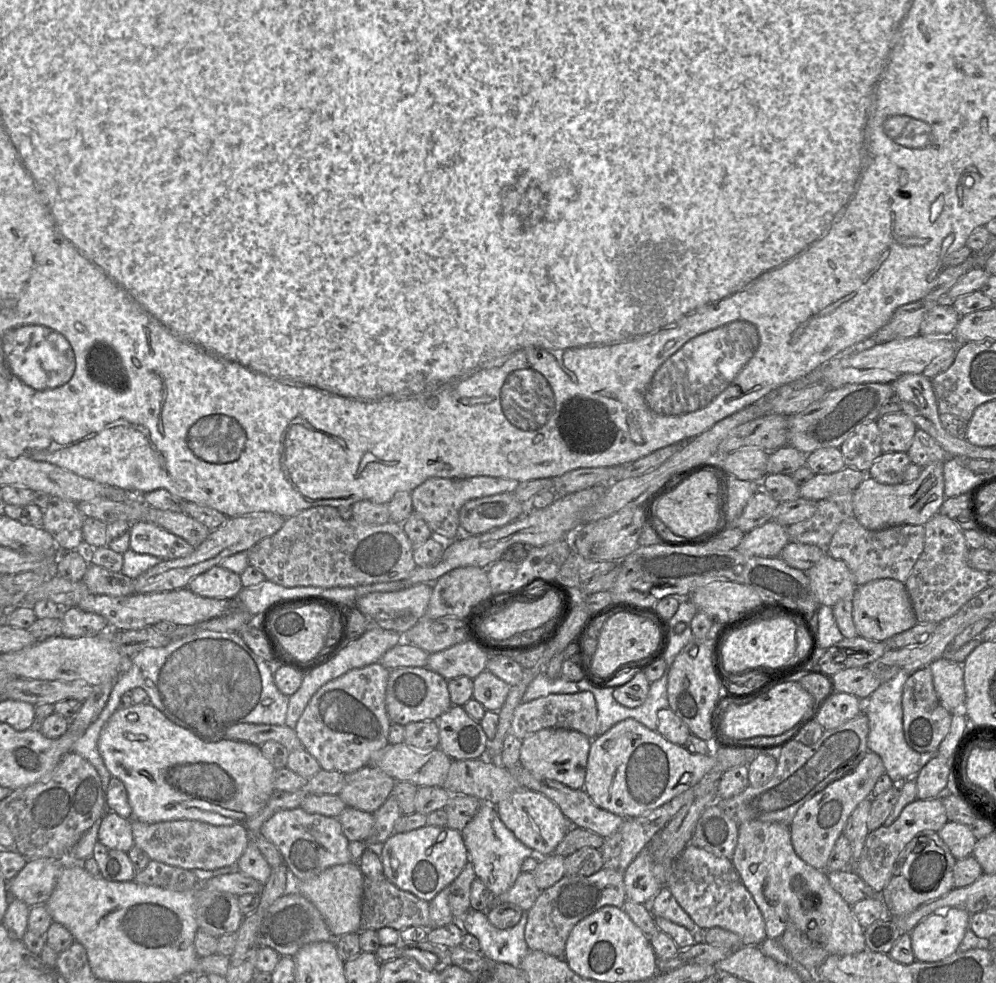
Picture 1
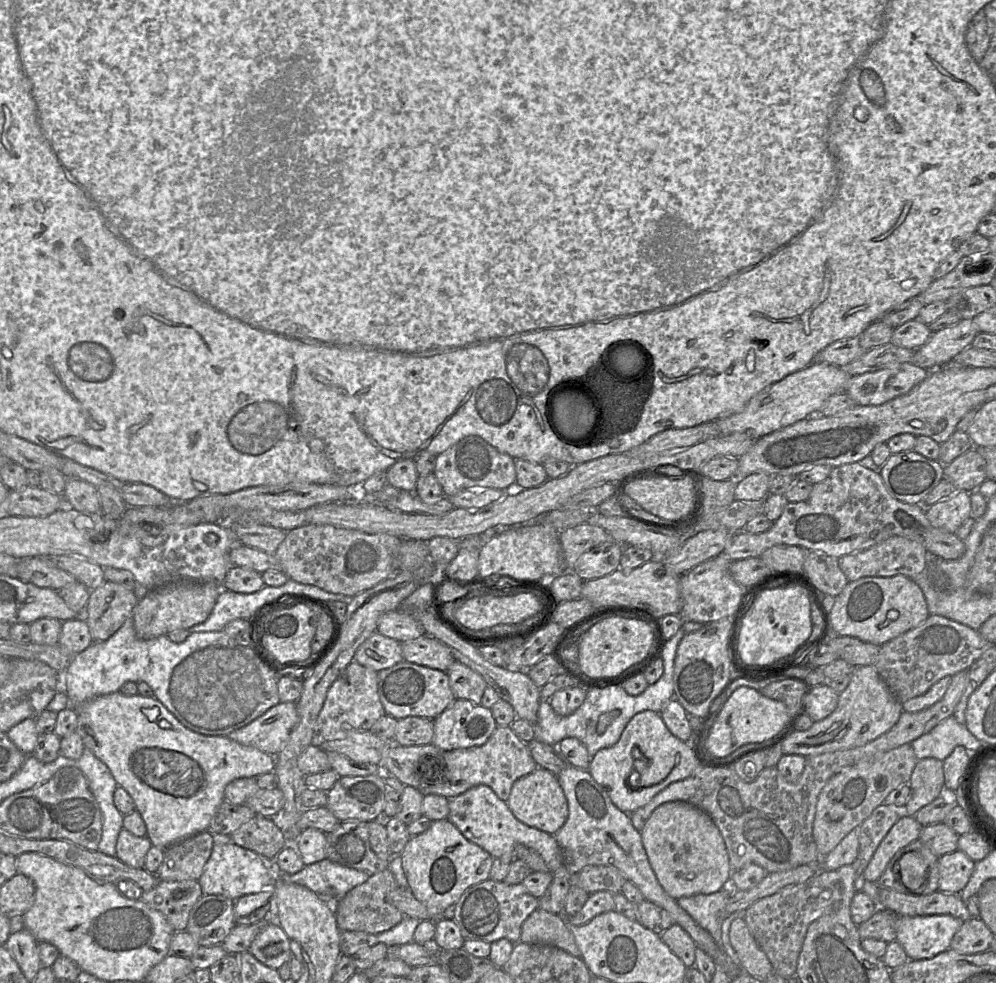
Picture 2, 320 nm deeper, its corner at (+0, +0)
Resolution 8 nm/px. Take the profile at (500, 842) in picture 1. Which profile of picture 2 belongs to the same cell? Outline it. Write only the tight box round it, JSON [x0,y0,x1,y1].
[447,785,564,873]

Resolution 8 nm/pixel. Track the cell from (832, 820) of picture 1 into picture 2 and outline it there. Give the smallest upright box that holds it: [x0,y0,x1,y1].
[812,744,917,858]

